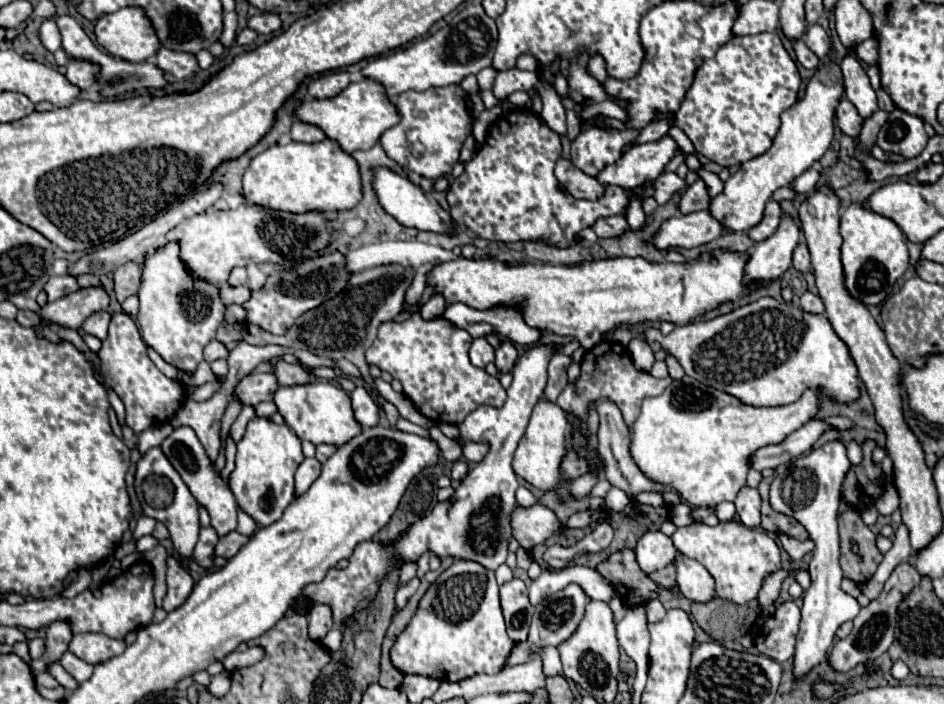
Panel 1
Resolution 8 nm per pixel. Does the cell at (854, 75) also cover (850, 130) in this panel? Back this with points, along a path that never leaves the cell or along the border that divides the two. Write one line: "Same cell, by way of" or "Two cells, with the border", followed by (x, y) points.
Two cells, with the border (844, 97), (847, 97), (847, 100), (853, 103), (853, 106), (857, 108), (859, 116), (861, 116), (861, 118), (863, 118), (864, 121)

